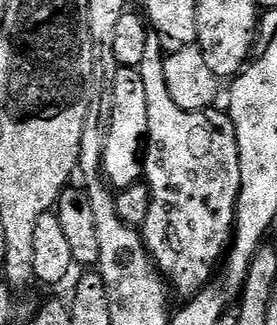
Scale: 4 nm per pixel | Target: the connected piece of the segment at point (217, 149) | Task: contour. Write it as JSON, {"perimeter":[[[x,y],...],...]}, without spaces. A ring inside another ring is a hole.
{"perimeter":[[[155,34],[149,35],[146,54],[139,71],[146,86],[146,118],[148,135],[146,151],[142,156],[144,165],[143,183],[148,186],[148,209],[142,225],[144,249],[159,268],[161,276],[170,282],[173,293],[183,298],[196,296],[202,289],[213,283],[218,269],[232,243],[236,226],[236,203],[238,190],[242,186],[242,166],[238,154],[238,138],[231,116],[223,111],[205,110],[191,112],[174,106],[170,92],[166,90],[164,57],[166,53]]]}

